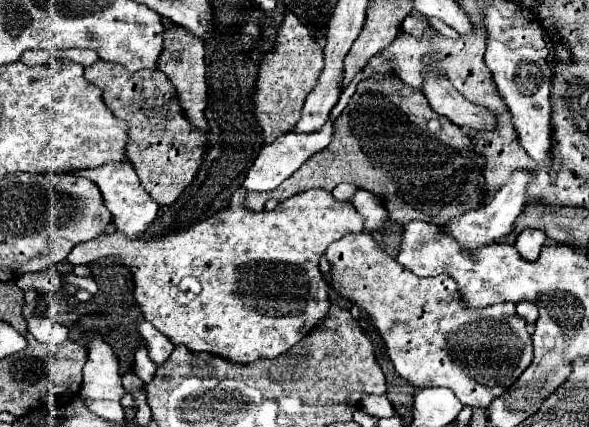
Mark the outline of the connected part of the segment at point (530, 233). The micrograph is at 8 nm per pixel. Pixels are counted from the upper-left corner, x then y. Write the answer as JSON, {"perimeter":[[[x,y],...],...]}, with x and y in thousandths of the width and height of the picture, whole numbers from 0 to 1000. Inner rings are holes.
{"perimeter":[[[890,534],[876,562],[876,585],[890,609],[910,609],[917,600],[917,585],[927,567],[927,543],[910,534]]]}

